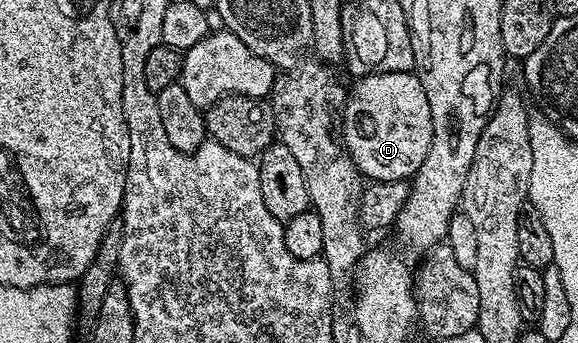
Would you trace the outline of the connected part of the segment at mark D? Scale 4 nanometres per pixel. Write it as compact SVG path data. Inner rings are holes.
M374 71L365 74L357 85L348 89L341 112L341 141L345 151L362 177L376 182L406 181L417 172L431 146L434 124L431 122L431 106L423 90L421 80L413 72Z

